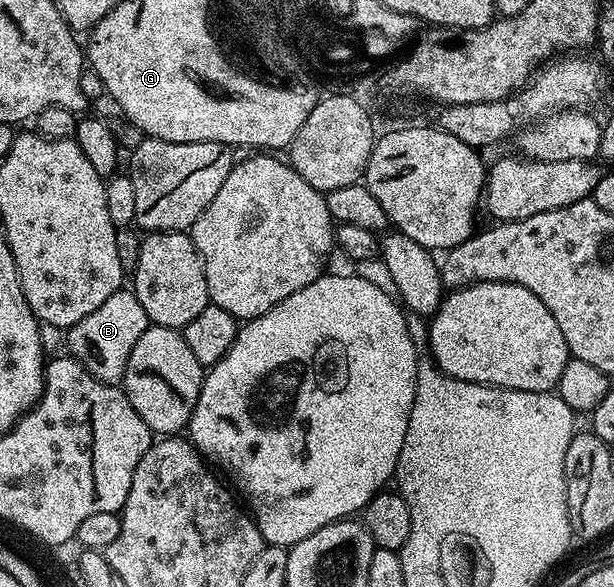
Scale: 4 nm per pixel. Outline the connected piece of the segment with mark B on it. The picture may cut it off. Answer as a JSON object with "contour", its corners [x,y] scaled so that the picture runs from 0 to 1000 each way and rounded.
{"contour":[[[194,494],[176,508],[176,514],[156,521],[143,542],[130,542],[106,567],[112,605],[140,625],[163,651],[197,656],[205,646],[208,603],[215,603],[215,589],[221,589],[228,569],[246,554],[241,535],[235,535],[235,521],[228,521],[228,508],[215,494]]]}

